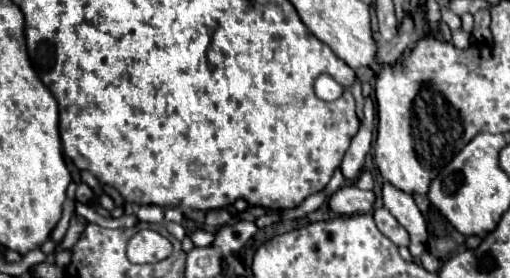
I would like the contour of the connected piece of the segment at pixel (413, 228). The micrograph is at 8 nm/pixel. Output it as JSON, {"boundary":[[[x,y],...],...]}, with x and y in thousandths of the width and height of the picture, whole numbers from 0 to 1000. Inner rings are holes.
{"boundary":[[[755,655],[751,662],[751,741],[798,827],[798,842],[802,842],[798,892],[810,928],[822,928],[825,906],[833,899],[833,871],[837,871],[837,806],[833,806],[825,763],[818,755],[810,705]]]}

